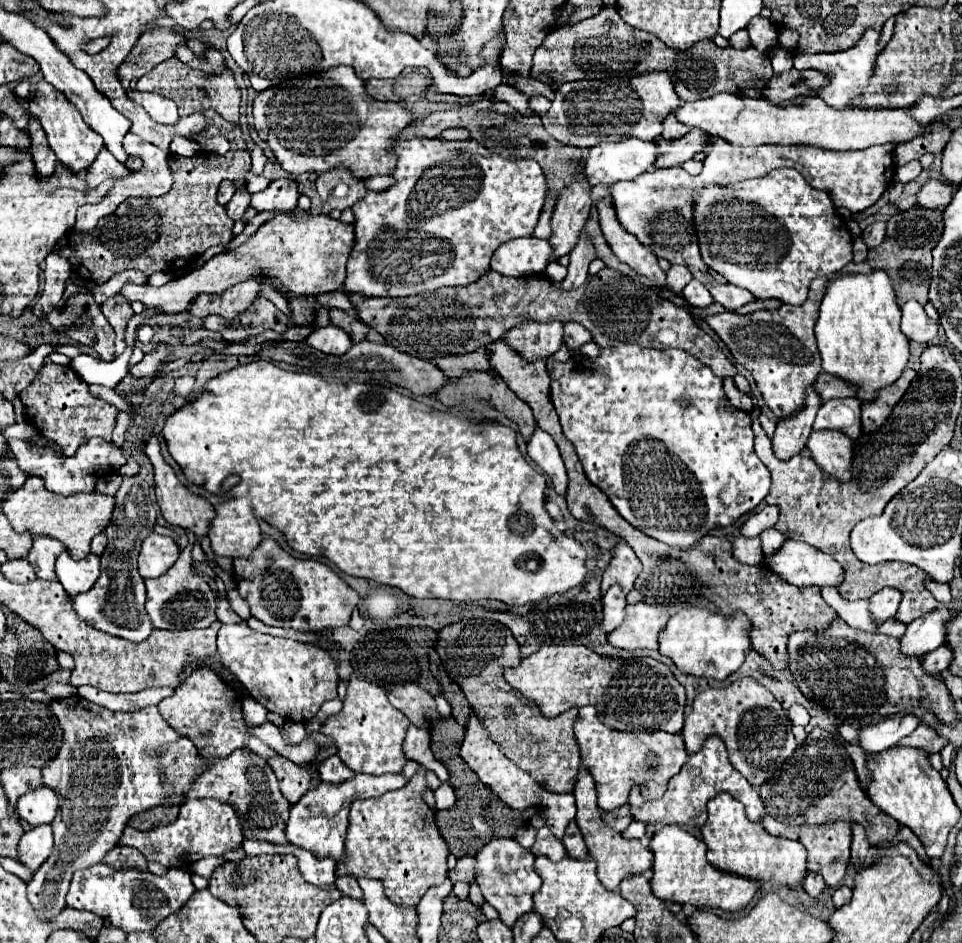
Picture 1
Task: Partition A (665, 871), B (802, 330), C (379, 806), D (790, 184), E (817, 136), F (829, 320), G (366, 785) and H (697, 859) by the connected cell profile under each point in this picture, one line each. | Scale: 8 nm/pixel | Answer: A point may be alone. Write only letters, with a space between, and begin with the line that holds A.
A H
B
C
D
E
F
G

